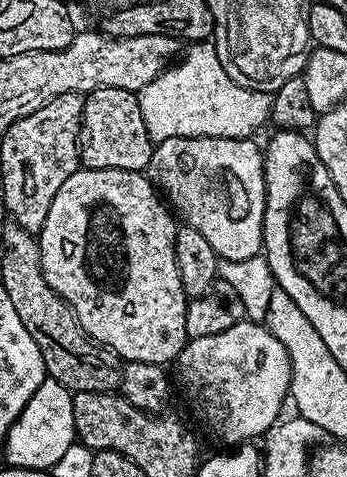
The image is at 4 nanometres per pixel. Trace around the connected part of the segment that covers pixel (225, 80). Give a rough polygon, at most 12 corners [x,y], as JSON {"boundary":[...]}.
{"boundary":[[212,41],[138,91],[152,143],[251,138],[273,92],[231,80]]}

